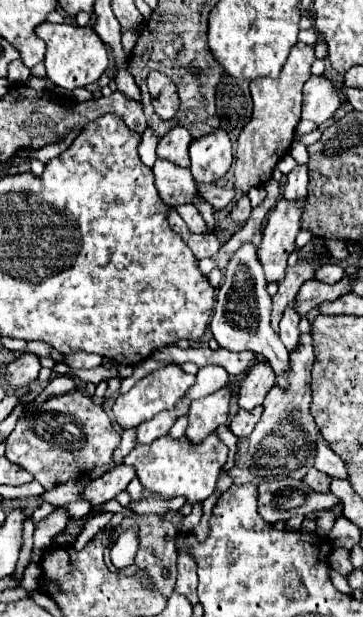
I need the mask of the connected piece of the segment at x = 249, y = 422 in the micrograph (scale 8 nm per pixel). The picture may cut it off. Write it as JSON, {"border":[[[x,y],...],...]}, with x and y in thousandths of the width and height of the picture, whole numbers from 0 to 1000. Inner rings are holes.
{"border":[[[705,658],[700,665],[656,665],[656,671],[639,677],[639,684],[634,684],[634,697],[656,707],[656,710],[678,710],[694,697],[700,697],[700,690],[705,690],[705,684],[716,681],[716,674],[722,674],[722,665],[727,665],[727,658]]]}

